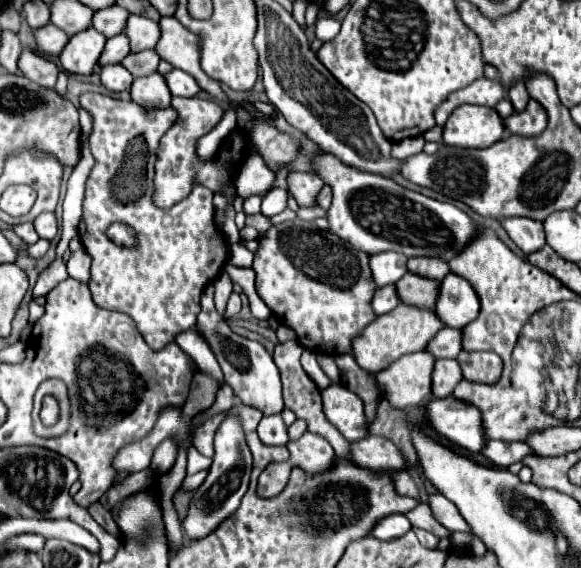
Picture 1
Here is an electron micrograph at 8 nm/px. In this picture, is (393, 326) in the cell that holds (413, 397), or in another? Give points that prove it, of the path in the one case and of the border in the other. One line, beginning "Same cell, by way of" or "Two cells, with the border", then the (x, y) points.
Two cells, with the border (375, 375), (388, 368), (390, 364), (399, 360), (402, 356), (425, 351)

